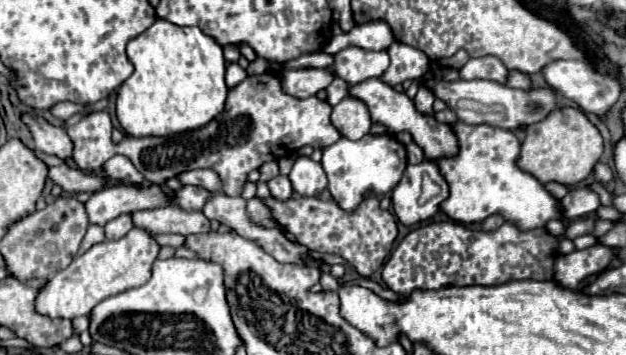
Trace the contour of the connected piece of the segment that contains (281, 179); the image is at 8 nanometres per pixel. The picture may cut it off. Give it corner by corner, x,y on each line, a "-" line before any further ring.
276,176
276,178
272,178
272,180
268,182
268,188
270,188
272,196
274,196
276,200
280,200
280,202
290,200
290,198
292,198
292,194
294,194
292,184
290,184
288,176

